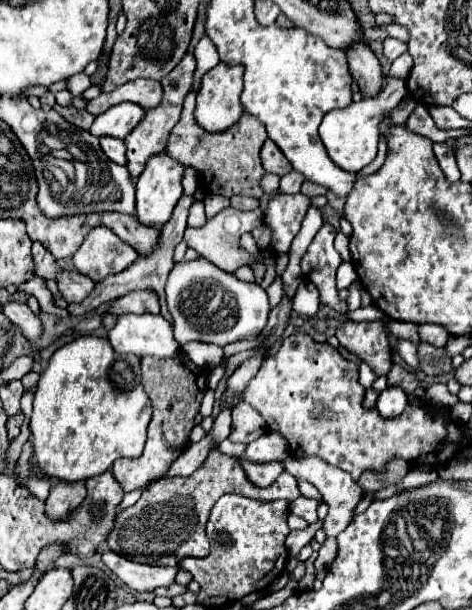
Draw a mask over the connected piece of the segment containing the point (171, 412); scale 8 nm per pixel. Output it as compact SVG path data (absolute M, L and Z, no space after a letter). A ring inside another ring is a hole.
M181 350L167 360L145 356L141 360L141 370L143 370L145 392L153 402L153 418L149 424L147 444L143 454L137 460L119 460L111 468L111 474L119 482L123 492L145 488L149 482L159 480L167 474L171 464L179 458L179 454L189 444L189 434L195 426L193 418L199 414L201 400L207 390L207 378L209 378L209 372L197 368ZM181 446L183 450L179 450Z

